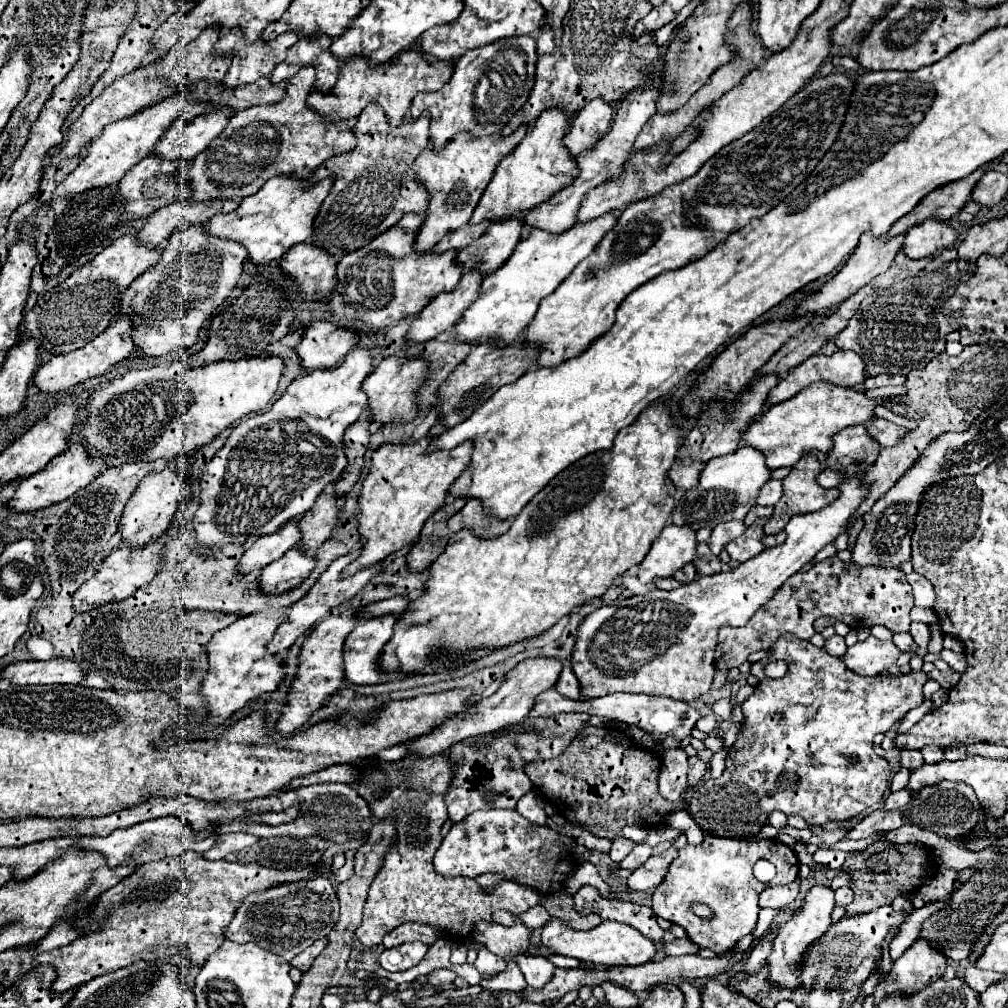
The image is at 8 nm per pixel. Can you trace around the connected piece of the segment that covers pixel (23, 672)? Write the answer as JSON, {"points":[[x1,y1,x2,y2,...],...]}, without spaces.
{"points":[[53,658,49,662,15,662,1,672,13,684,81,684,87,676,81,666,69,658]]}

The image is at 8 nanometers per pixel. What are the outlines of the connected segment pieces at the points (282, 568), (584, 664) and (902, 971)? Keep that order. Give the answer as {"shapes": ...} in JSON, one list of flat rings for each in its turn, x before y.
{"shapes":[[[291,548,287,554,263,568,259,576,261,590,265,594,279,594,297,588,315,568,315,556,309,556,303,548]],[[849,464,841,484,837,484,837,490,841,492,839,500,829,504,827,508,821,508,817,512,809,514,795,514,785,526,787,540,779,546,767,548,755,558,739,564,737,568,729,572,719,572,713,576,701,576,689,584,681,584,679,588,665,592,665,590,653,590,645,596,633,596,625,600,617,600,605,606,595,608,581,624,577,632,577,644,571,656,571,664,575,670,575,676,581,684,581,694,589,698,605,696,611,692,643,692,653,696,665,696,673,700,695,700,701,694,711,690,713,674,715,674,715,662,713,652,717,646,717,628,729,624,729,626,743,626,747,620,755,614,755,610,765,604,775,590,795,572,799,572,805,564,809,564,815,554,825,548,827,544,835,542,841,534,847,532,847,524,851,518,851,512,855,512,861,502,867,496,869,484,863,484,863,476,859,472,861,464]],[[917,938,901,958,895,960,889,978,875,988,875,1004,887,992,917,992,943,976,947,960,927,938]]]}

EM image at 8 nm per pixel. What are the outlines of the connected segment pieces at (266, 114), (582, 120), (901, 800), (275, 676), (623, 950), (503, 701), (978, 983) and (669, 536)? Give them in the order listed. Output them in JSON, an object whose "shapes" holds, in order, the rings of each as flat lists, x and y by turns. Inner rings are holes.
{"shapes":[[[285,96,277,104,251,106,231,116,223,136,215,138,195,160,195,166,183,168,183,172,191,178,193,200,197,202,209,198,245,198,279,174,309,178,323,160,331,154,349,152,355,148,355,142,357,136,349,128,349,120,325,120,325,116,307,104,293,102,291,96]],[[601,96,591,100,571,122,571,130,565,136,565,144,571,154,591,150,609,130,613,120,613,106]],[[903,788,903,790,897,790,897,792,891,792,889,796,887,796,887,800,885,800,885,806,883,808,887,808,887,810,895,810,895,808,901,808,901,806,905,806,909,800,911,800,911,790,909,788]],[[249,614,249,616,241,616,237,618,233,624,229,624,227,628,219,630,213,640,209,642,209,672,203,680,203,686,201,686,201,694,205,696,207,700,207,708,209,708,209,724,223,724,225,720,231,718,233,712,245,708,253,698,265,694,265,692,273,692,279,688,279,684,283,682,285,678,285,672,287,672,287,664,279,662,275,654,269,654,267,652,267,644,273,640,273,628,277,626,277,620,261,620,259,614]],[[549,918,549,922,545,922,541,932,541,946,545,946,549,954,573,956,585,964,603,966,603,968,645,964,645,962,651,962,657,952,655,944,631,926,625,926,619,922,601,922,591,930,575,930,571,928,571,924,561,922,559,918]],[[527,658,527,660,519,662,509,672,507,682,493,696,479,700,479,704,475,706,475,712,461,712,459,716,453,716,451,720,447,720,447,724,441,724,439,728,435,728,435,732,429,732,427,736,421,736,419,740,413,740,411,744,387,748,387,752,383,752,383,760,399,760,407,752,415,752,421,756,441,754,441,752,447,752,453,744,457,744,469,736,491,734,505,726,523,722,523,718,527,718,529,712,533,710,537,696,545,690,551,690,557,684,563,666,565,666,565,660,561,660,561,658]],[[969,966,967,970,965,970,965,976,963,976,963,980,975,990,975,992,983,992,985,988,987,988,987,984,993,984,995,980,1001,980,1003,976,1001,974,997,974,997,972,985,972,985,970,979,970,979,968,975,968,975,966]],[[665,526,637,568,637,578,651,584,655,578,673,576,695,558,695,532,687,526]]]}

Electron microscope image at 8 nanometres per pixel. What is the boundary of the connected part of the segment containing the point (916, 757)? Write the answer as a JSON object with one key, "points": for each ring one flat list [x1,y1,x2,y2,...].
{"points":[[901,750,901,766,913,770,923,766,923,756,919,750]]}

